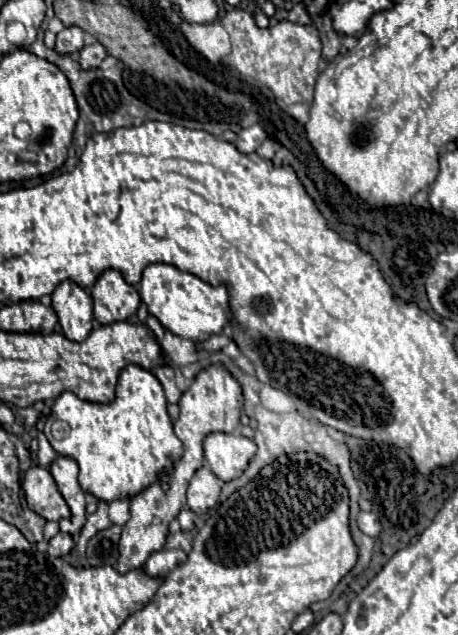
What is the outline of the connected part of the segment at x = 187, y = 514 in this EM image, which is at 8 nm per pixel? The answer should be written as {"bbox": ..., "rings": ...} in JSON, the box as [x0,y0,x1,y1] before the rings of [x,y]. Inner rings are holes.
{"bbox":[177,506,195,530],"rings":[[[183,506],[179,516],[177,516],[177,520],[181,524],[181,530],[193,530],[193,518],[195,518],[195,514],[187,506]]]}

